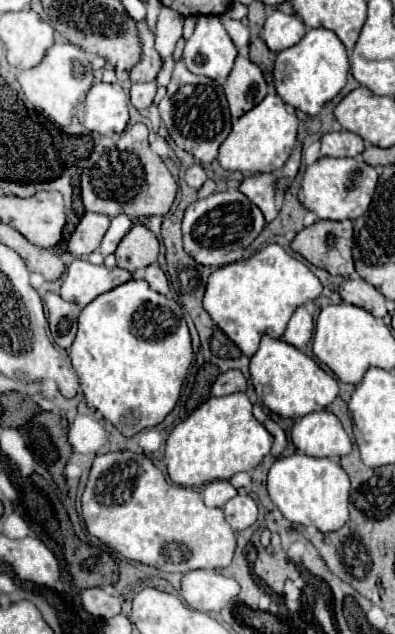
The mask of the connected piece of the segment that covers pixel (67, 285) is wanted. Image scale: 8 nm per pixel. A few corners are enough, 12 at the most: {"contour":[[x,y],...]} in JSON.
{"contour":[[74,259],[60,297],[86,307],[134,275]]}

